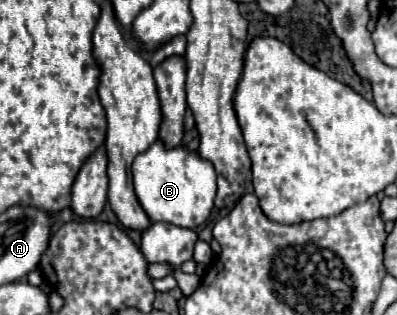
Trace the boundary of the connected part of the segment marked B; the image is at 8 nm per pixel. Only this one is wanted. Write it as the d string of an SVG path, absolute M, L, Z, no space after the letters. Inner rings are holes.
M158 139L148 151L134 159L132 173L134 193L150 221L166 221L178 227L196 229L210 217L216 197L216 171L198 151L188 151L184 145L166 147L164 141Z

